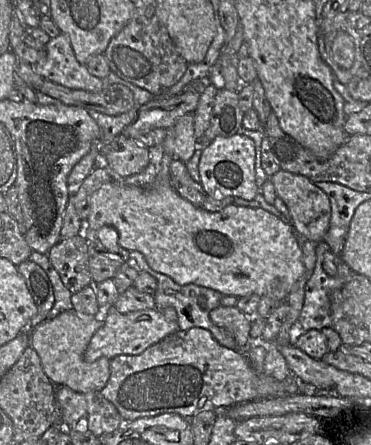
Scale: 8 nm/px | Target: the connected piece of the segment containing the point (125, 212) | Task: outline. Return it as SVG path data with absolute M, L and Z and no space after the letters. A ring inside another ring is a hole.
M164 154L161 162L161 170L156 175L155 180L146 186L126 185L122 179L113 180L103 184L100 188L93 192L90 197L90 213L86 221L82 221L82 234L90 245L101 243L98 237L98 230L103 226L112 226L118 232L118 241L121 247L128 251L139 251L145 257L148 265L157 272L165 274L172 278L180 285L196 284L207 288L214 289L222 295L235 296L237 298L256 294L260 297L269 297L275 302L286 301L291 292L293 285L305 273L305 267L302 262L301 243L290 222L286 222L285 218L277 217L262 208L252 208L238 206L236 204L227 205L218 212L209 212L202 207L197 207L188 200L181 197L171 186L169 177L170 163L174 158L169 154Z

